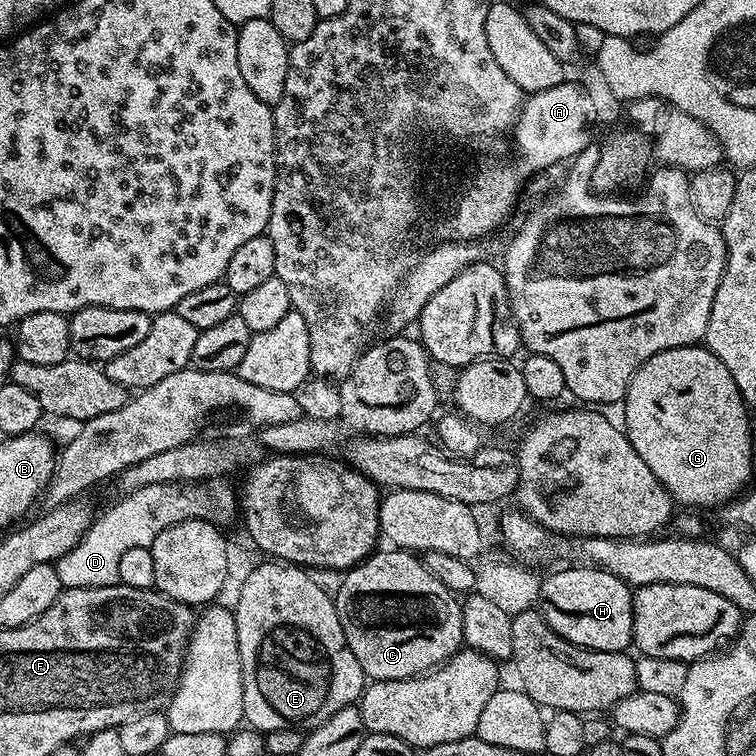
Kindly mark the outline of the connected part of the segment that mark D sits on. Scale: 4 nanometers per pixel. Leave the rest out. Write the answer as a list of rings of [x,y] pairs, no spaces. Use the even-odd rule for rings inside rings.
[[[228,482],[221,483],[216,500],[207,492],[207,487],[199,483],[170,483],[142,486],[128,495],[121,495],[117,504],[112,504],[104,513],[93,519],[91,527],[70,550],[57,560],[56,573],[64,588],[93,588],[94,586],[114,586],[120,583],[118,565],[125,550],[133,546],[151,548],[154,538],[178,522],[197,518],[218,518],[228,522],[238,516],[238,492]]]

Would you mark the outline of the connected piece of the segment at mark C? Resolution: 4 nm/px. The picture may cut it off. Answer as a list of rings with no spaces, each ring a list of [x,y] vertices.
[[[408,550],[377,551],[343,573],[344,581],[334,592],[335,623],[342,626],[358,666],[369,681],[409,680],[425,675],[461,651],[464,644],[464,610],[452,592],[430,570],[423,559]]]

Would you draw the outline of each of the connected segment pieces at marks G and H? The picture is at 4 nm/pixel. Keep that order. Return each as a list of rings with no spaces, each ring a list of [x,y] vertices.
[[[693,346],[691,348],[671,348],[665,352],[654,354],[654,358],[646,361],[634,374],[628,392],[624,395],[622,401],[623,408],[622,427],[624,435],[628,437],[628,441],[632,443],[634,450],[638,450],[638,458],[642,458],[642,462],[646,462],[646,466],[650,466],[650,470],[654,470],[654,478],[658,478],[658,482],[662,482],[662,486],[666,486],[666,490],[671,494],[677,505],[689,504],[692,507],[689,509],[692,510],[712,507],[715,509],[717,506],[723,506],[729,500],[741,495],[749,487],[748,479],[752,476],[752,428],[748,425],[750,408],[749,405],[744,403],[738,386],[734,386],[734,378],[730,378],[730,370],[726,370],[726,366],[722,366],[722,362],[718,362],[718,358],[714,358],[710,349],[703,346]]]
[[[564,566],[561,572],[552,572],[540,581],[538,611],[545,622],[562,638],[590,650],[599,652],[623,652],[632,644],[633,589],[622,578],[601,568]]]

